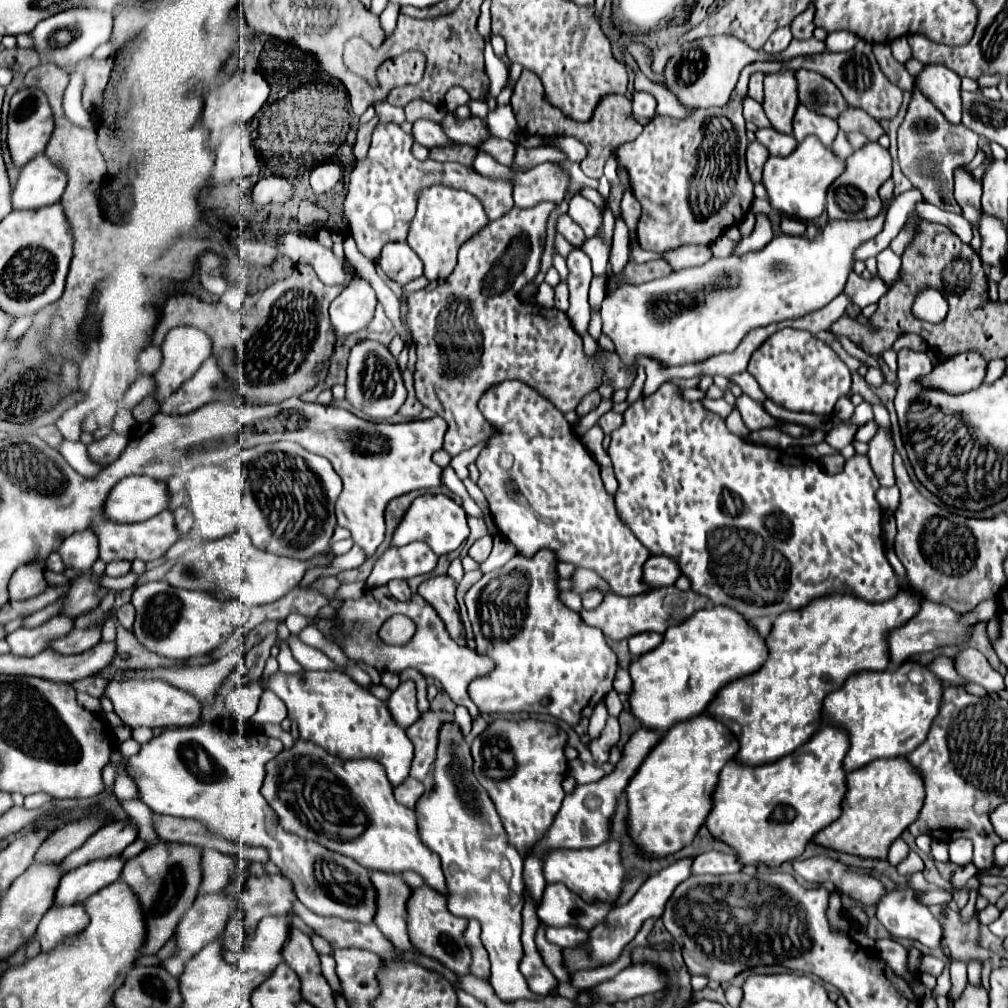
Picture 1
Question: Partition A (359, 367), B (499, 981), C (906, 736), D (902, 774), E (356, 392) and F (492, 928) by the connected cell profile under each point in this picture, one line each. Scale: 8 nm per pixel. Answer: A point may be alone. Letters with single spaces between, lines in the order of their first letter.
A E
B F
C
D

